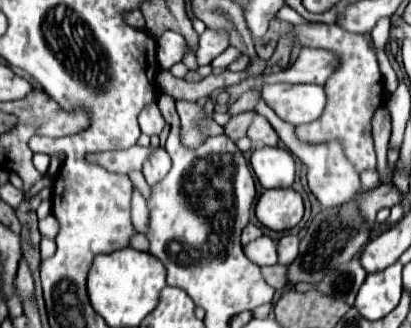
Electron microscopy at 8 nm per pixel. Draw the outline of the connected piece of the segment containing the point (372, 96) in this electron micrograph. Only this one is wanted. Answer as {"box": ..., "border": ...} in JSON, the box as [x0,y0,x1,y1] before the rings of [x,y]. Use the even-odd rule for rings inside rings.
{"box":[295,22,385,174],"border":[[[315,22],[315,24],[295,26],[295,42],[301,48],[329,50],[339,58],[337,72],[333,72],[325,82],[325,92],[327,92],[325,114],[317,122],[297,126],[295,128],[297,138],[307,144],[333,142],[337,138],[339,142],[345,144],[345,156],[359,174],[363,170],[375,170],[377,160],[375,160],[375,148],[371,136],[371,122],[377,108],[385,102],[385,88],[383,88],[383,76],[379,72],[375,50],[371,46],[371,38],[359,34],[343,34],[343,30],[337,30],[335,24]]]}

